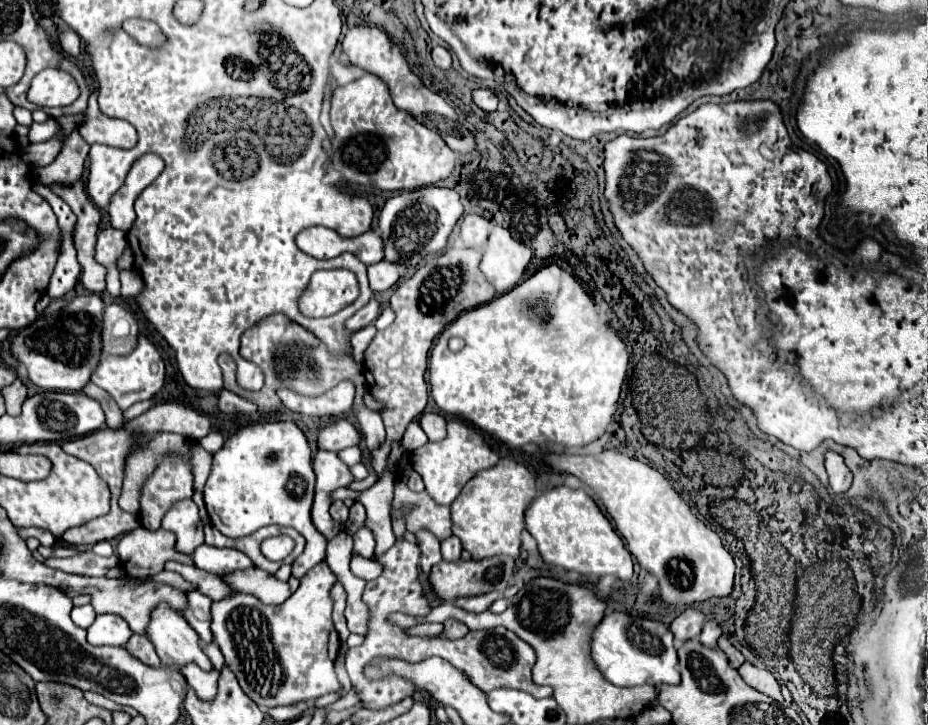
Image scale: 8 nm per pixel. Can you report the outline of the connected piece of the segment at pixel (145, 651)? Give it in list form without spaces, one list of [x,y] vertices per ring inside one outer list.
[[[133,634],[131,640],[125,644],[125,650],[131,652],[131,656],[135,656],[137,660],[141,660],[147,666],[161,666],[161,660],[159,660],[153,644],[147,640],[147,636]]]

